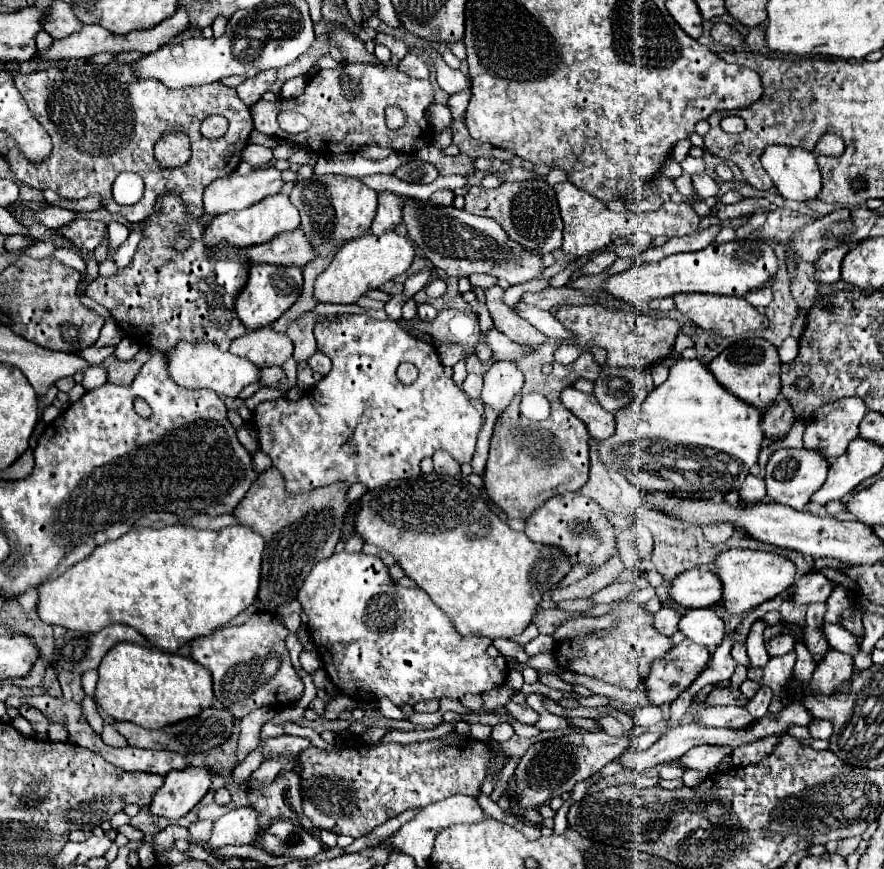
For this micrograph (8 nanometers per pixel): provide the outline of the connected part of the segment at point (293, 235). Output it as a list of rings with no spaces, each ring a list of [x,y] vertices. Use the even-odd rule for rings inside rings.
[[[302,228],[278,234],[270,244],[244,248],[252,264],[282,264],[282,266],[306,266],[316,258],[316,250]]]

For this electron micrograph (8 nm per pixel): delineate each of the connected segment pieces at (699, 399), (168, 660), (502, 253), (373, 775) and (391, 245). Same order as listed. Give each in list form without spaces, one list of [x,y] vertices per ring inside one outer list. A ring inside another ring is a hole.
[[[678,356],[664,384],[656,386],[646,400],[628,404],[616,412],[616,432],[608,440],[598,442],[598,454],[610,470],[620,470],[638,488],[674,492],[674,496],[694,496],[698,500],[718,500],[738,490],[750,468],[758,464],[764,440],[764,432],[758,426],[760,420],[762,410],[726,392],[700,360]],[[680,458],[686,458],[686,464],[676,464]]]
[[[118,642],[110,648],[98,666],[98,674],[94,700],[104,712],[114,720],[130,720],[144,728],[162,728],[196,716],[214,700],[210,670],[202,668],[192,658],[132,642]]]
[[[406,196],[404,200],[404,222],[408,236],[418,248],[422,248],[424,256],[448,276],[470,276],[474,272],[482,272],[494,278],[504,278],[510,284],[522,284],[544,272],[542,256],[528,252],[518,242],[510,240],[496,220],[474,216],[466,210],[456,210],[454,206],[442,208],[432,202],[418,202]]]
[[[456,730],[448,732],[436,740],[412,742],[412,744],[364,744],[358,742],[354,746],[338,746],[336,750],[322,750],[322,748],[308,748],[298,754],[302,772],[302,798],[304,798],[304,816],[318,828],[330,830],[336,834],[346,834],[352,838],[360,838],[372,832],[378,824],[384,824],[388,818],[398,816],[400,812],[426,806],[436,800],[444,800],[454,794],[466,794],[476,798],[488,774],[494,776],[494,784],[500,782],[502,770],[492,770],[492,754],[486,742],[474,740],[470,736],[458,734]]]
[[[388,230],[380,236],[376,234],[364,234],[356,240],[346,242],[330,266],[318,276],[314,286],[314,298],[316,302],[336,302],[336,304],[352,304],[360,296],[364,296],[366,290],[378,288],[384,282],[404,274],[412,260],[414,260],[414,244],[408,236],[398,234],[396,230]]]

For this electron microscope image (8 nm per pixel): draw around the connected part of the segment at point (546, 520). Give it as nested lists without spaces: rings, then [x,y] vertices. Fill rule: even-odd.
[[[562,492],[546,500],[528,516],[524,534],[534,542],[554,544],[562,548],[564,552],[568,552],[572,564],[582,562],[588,564],[592,570],[606,562],[610,554],[616,550],[616,532],[608,524],[606,514],[592,498],[582,496],[580,492]]]

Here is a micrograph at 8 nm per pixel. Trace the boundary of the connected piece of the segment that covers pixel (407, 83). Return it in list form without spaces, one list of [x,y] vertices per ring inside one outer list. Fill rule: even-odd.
[[[342,64],[334,70],[320,70],[306,84],[302,96],[284,102],[266,102],[258,100],[250,106],[254,128],[270,138],[292,140],[318,154],[336,154],[336,152],[356,152],[360,146],[378,144],[388,146],[396,152],[416,154],[422,146],[428,146],[434,138],[430,124],[426,120],[426,110],[434,102],[434,88],[428,80],[416,80],[402,74],[396,66],[384,64]],[[388,106],[398,106],[406,114],[406,124],[398,130],[386,126],[384,112]],[[296,110],[310,120],[310,128],[300,134],[286,134],[278,122],[276,112]]]

